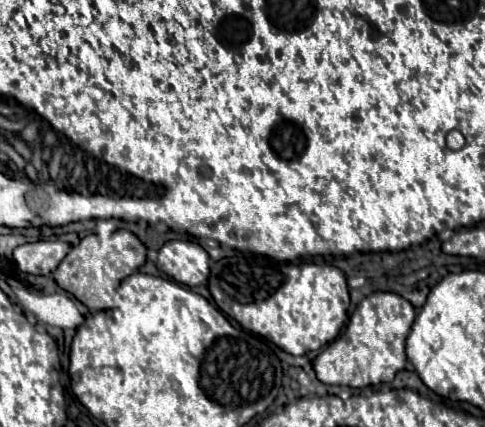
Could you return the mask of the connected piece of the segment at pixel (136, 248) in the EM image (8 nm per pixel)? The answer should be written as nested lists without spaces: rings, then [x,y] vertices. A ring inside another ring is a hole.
[[[119,229],[109,239],[101,239],[93,233],[93,235],[87,235],[85,239],[81,239],[81,243],[67,253],[67,257],[59,263],[59,267],[55,269],[53,275],[61,289],[75,295],[89,309],[95,309],[95,311],[113,309],[113,307],[117,307],[115,287],[127,275],[135,273],[145,263],[145,259],[147,259],[145,245],[131,231]]]

